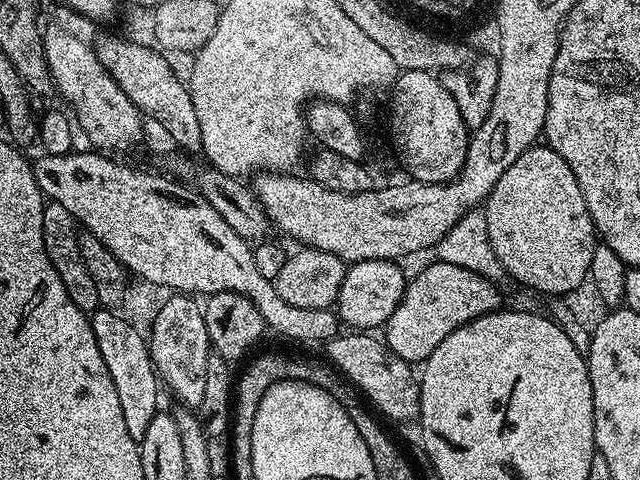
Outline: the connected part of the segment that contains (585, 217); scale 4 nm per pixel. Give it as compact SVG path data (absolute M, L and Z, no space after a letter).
M536 145L521 153L521 157L517 157L517 161L513 161L513 165L501 173L501 181L493 185L485 200L485 210L493 253L499 258L508 276L512 275L517 282L543 295L557 295L553 297L566 297L570 291L588 282L593 249L597 242L595 222L591 220L573 169L565 165L565 161L553 148Z

